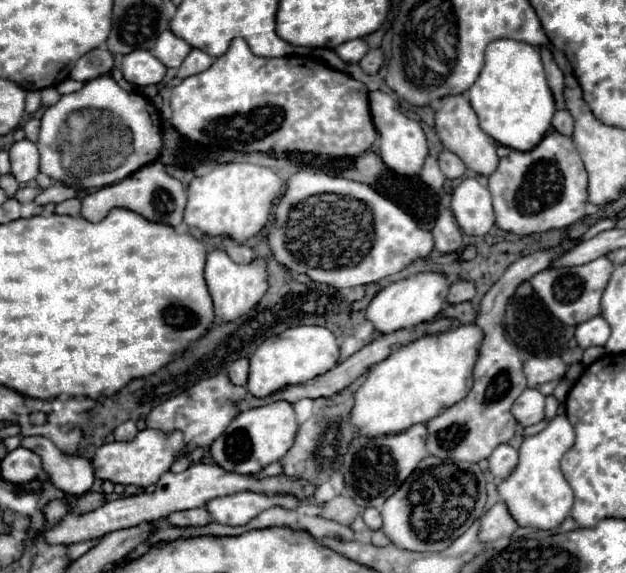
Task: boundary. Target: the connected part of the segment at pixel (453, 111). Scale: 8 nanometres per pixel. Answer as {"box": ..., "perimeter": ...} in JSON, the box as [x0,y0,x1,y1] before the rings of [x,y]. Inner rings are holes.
{"box":[435,95,499,177],"perimeter":[[[463,95],[445,97],[441,101],[441,107],[435,115],[435,129],[437,129],[437,135],[439,135],[441,143],[445,145],[445,149],[455,153],[465,163],[467,169],[471,169],[477,175],[485,175],[485,177],[489,177],[489,175],[493,175],[493,171],[497,171],[499,157],[495,151],[497,149],[495,141],[487,133],[481,131],[481,127],[477,123],[477,115]]]}

